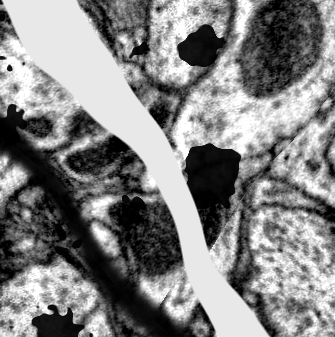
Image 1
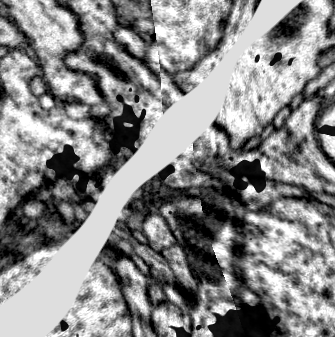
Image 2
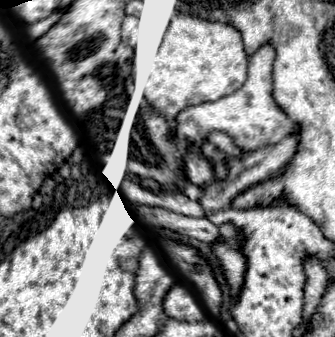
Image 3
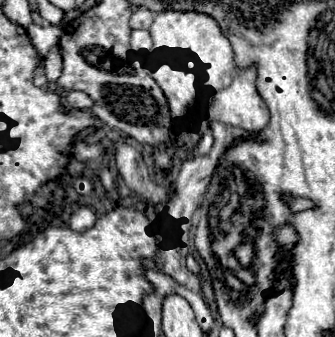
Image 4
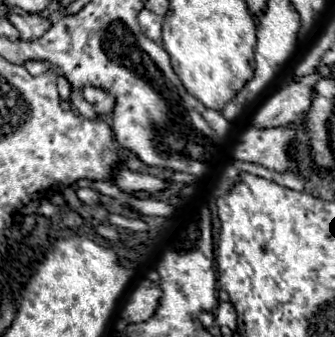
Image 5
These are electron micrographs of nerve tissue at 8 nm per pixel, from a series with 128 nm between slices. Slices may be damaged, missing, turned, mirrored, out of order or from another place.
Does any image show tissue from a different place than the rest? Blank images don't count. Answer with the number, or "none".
none

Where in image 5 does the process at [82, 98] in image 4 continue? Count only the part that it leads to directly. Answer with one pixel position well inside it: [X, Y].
[101, 100]

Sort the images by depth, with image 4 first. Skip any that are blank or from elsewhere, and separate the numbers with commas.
4, 3, 5, 2, 1

